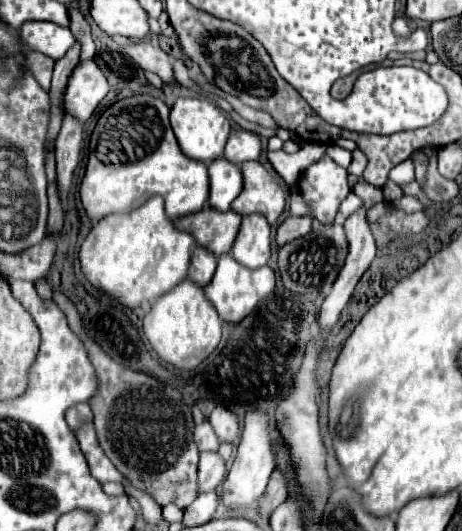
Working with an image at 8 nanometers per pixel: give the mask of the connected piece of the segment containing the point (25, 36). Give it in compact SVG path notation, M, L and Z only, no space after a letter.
M24 22L18 30L18 38L30 50L42 52L52 60L58 60L74 44L70 28L62 28L52 22Z

